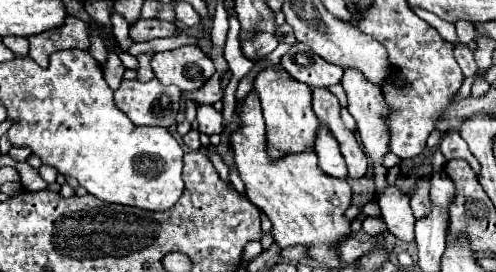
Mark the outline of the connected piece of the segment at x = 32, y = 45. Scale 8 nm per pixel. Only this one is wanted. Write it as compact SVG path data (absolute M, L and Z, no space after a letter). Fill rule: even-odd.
M67 16L65 22L59 28L53 28L49 32L33 34L29 38L29 56L39 64L47 66L49 56L57 50L69 50L69 48L89 48L89 32L87 24L75 16Z

